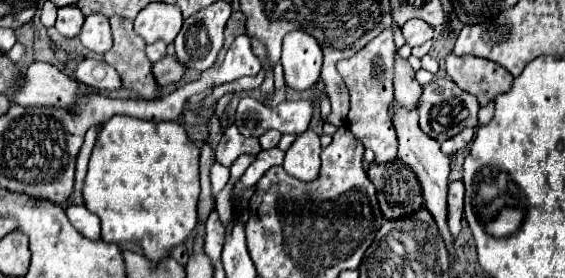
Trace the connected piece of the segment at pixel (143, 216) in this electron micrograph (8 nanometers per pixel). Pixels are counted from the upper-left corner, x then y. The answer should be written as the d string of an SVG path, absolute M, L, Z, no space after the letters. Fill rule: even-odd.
M113 115L97 135L83 183L83 203L91 213L83 205L69 201L65 205L65 215L71 225L89 239L103 239L107 243L133 241L143 247L147 259L159 261L167 257L171 247L183 243L197 225L199 153L199 147L177 121L145 121L129 115Z

